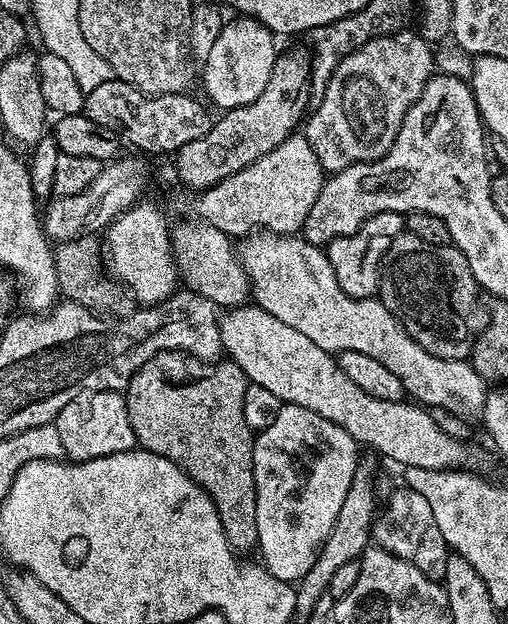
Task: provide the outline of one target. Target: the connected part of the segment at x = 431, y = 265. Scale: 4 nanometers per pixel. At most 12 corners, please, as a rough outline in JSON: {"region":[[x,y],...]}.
{"region":[[396,235],[381,304],[436,359],[468,360],[483,303],[452,245]]}

